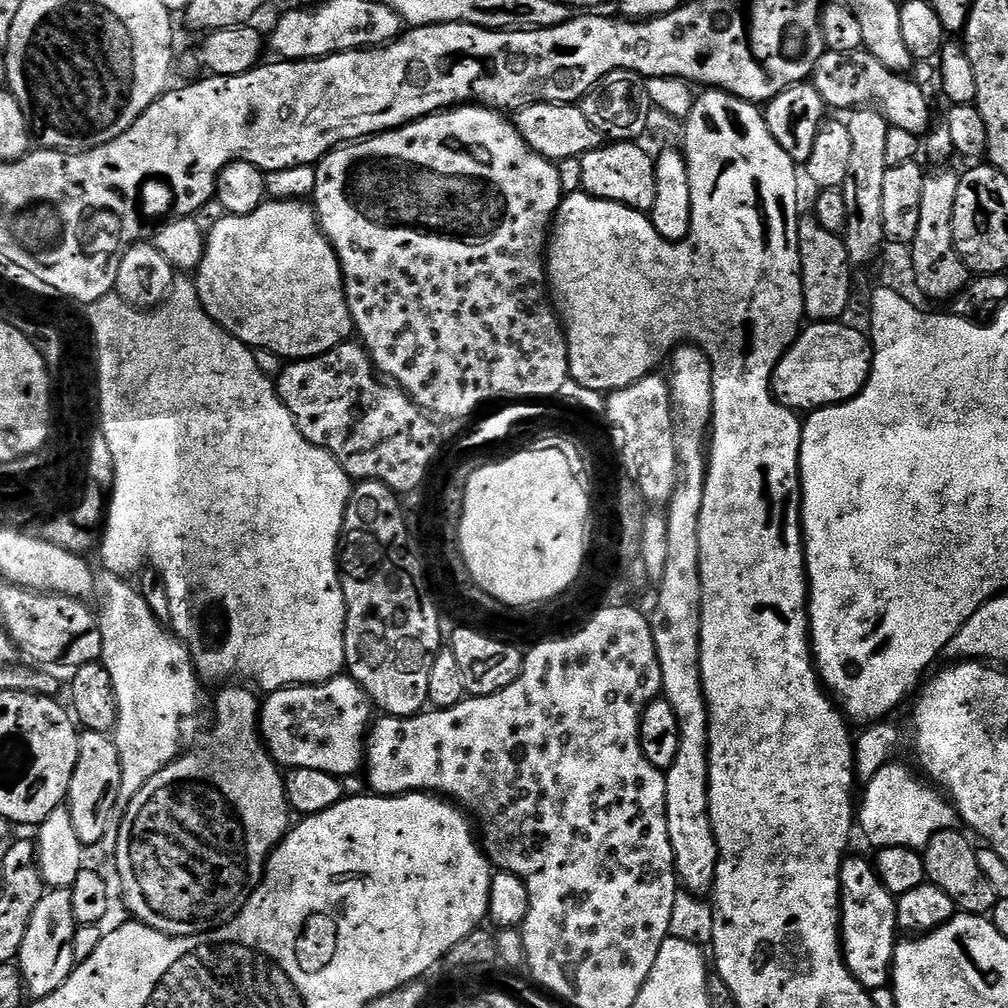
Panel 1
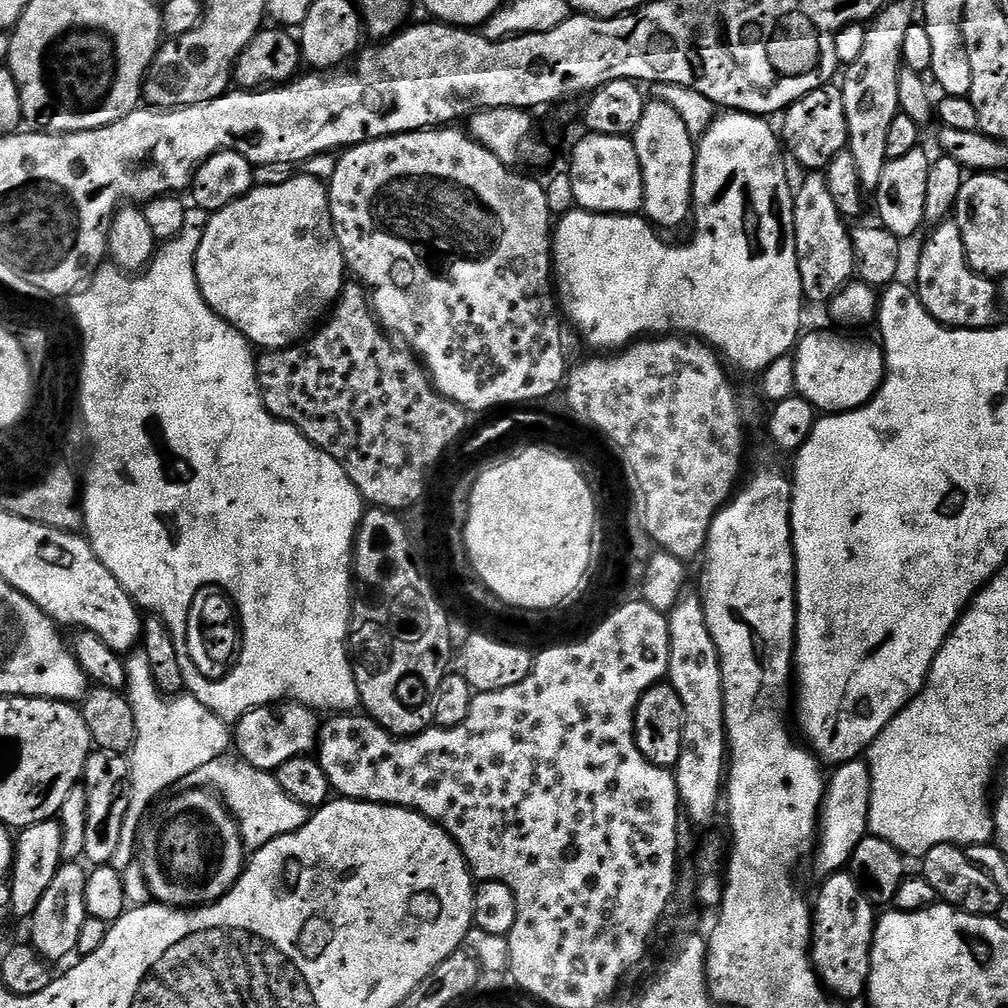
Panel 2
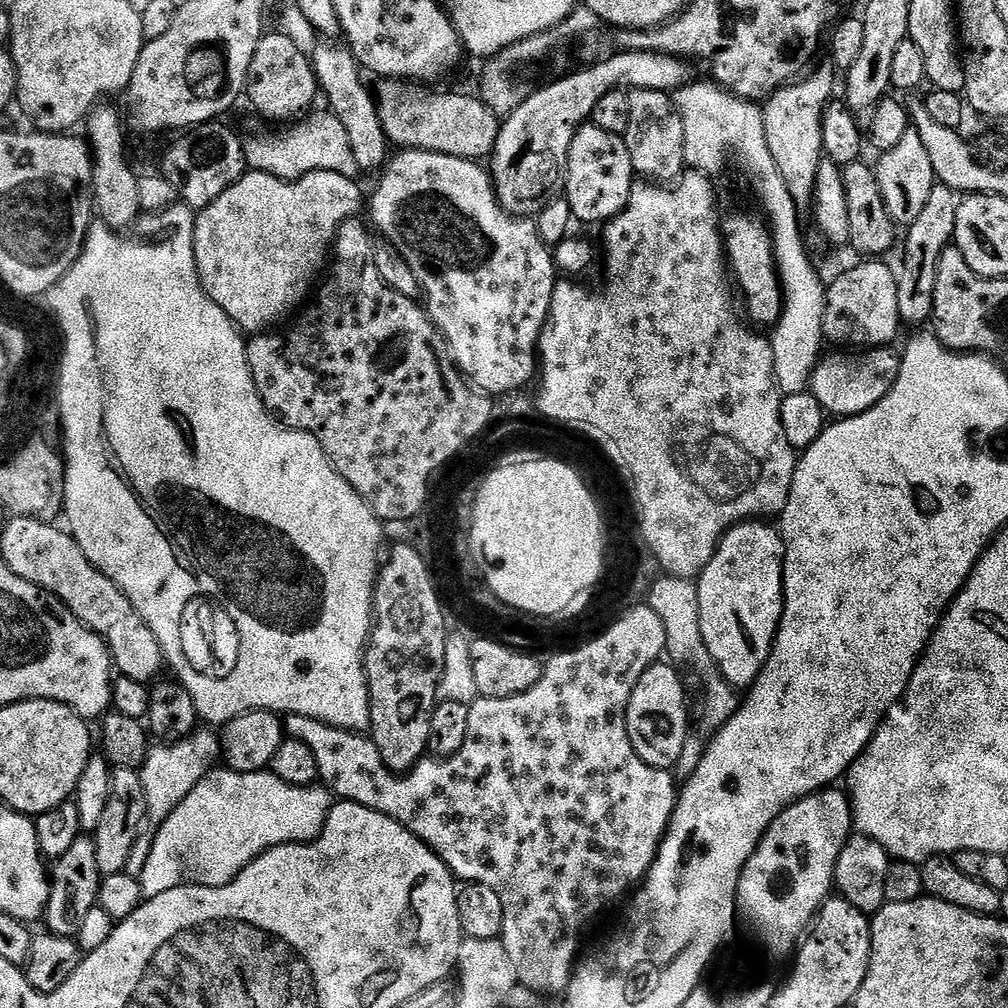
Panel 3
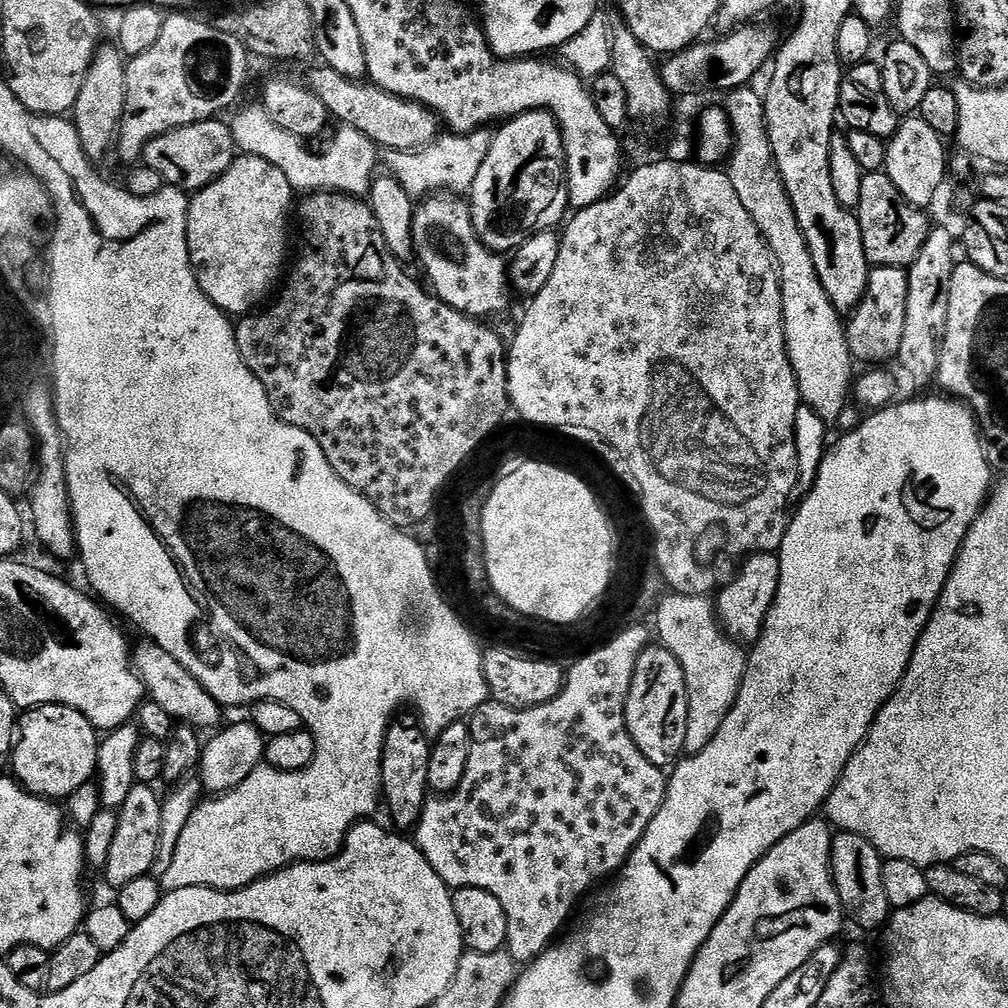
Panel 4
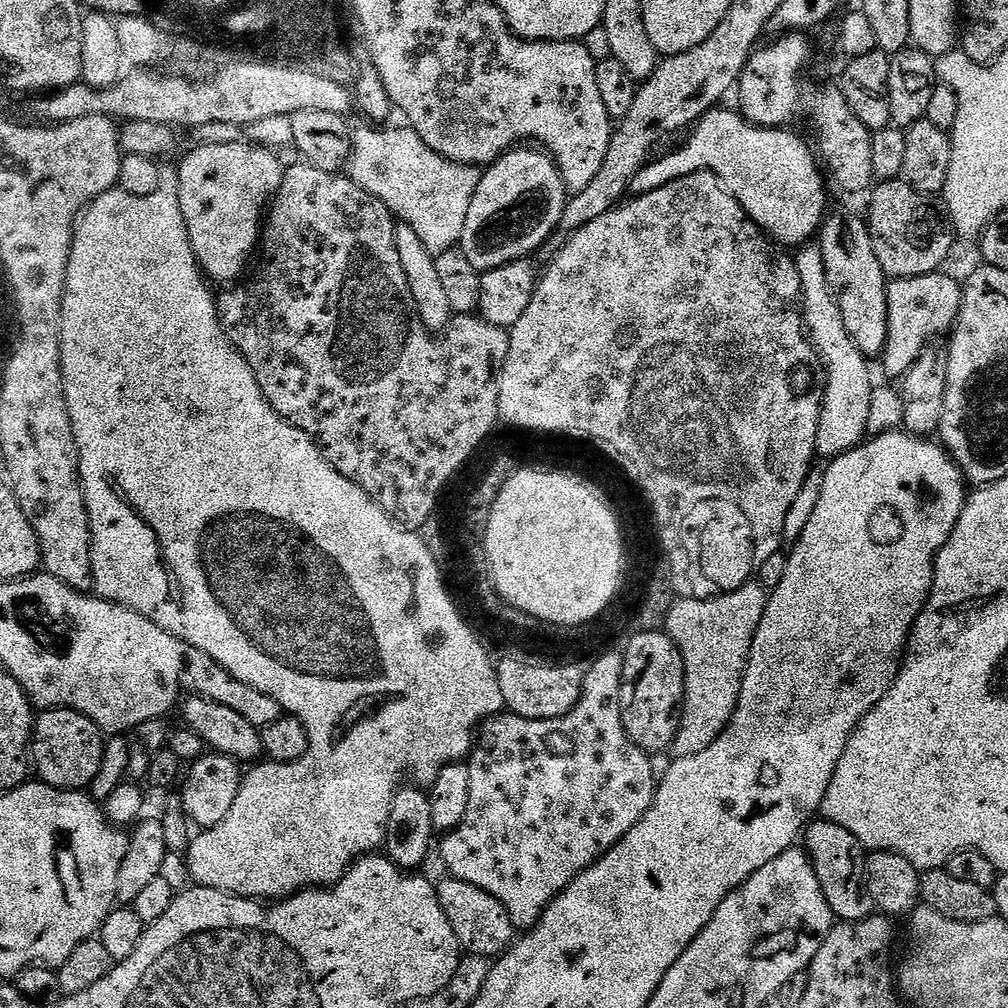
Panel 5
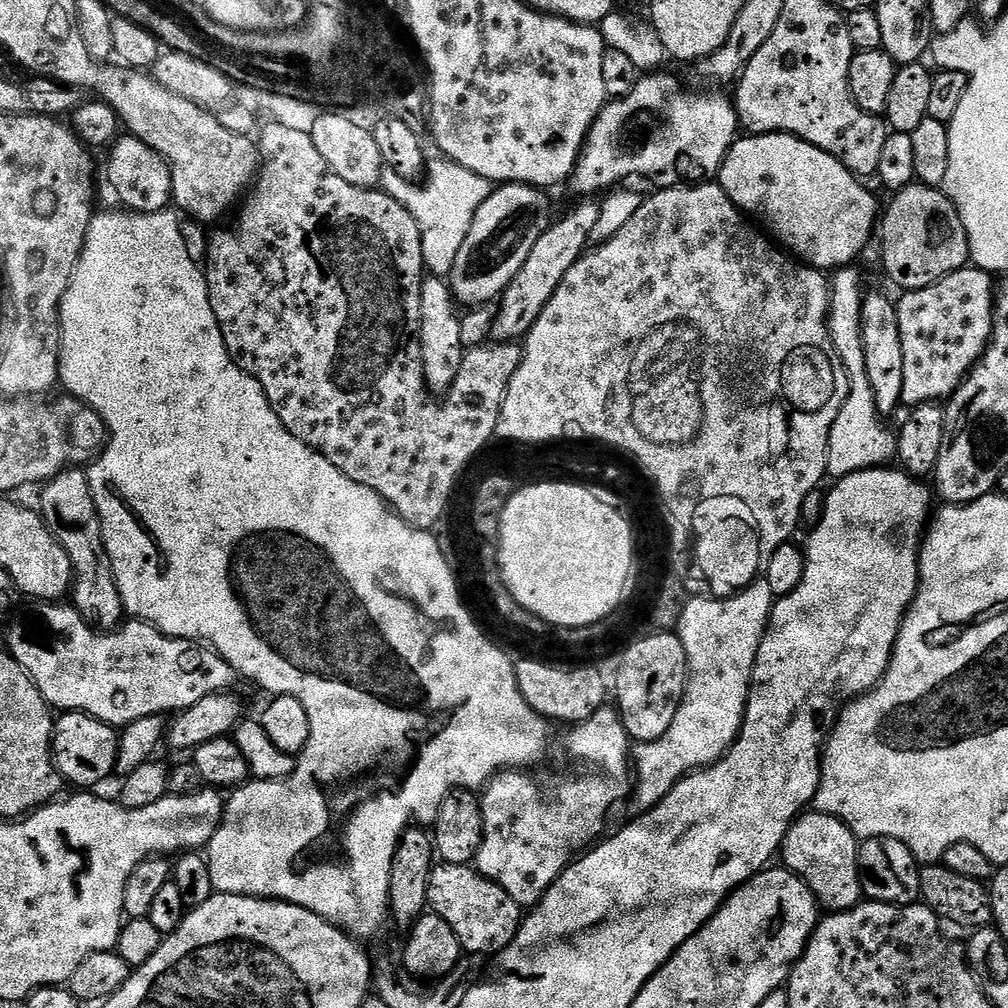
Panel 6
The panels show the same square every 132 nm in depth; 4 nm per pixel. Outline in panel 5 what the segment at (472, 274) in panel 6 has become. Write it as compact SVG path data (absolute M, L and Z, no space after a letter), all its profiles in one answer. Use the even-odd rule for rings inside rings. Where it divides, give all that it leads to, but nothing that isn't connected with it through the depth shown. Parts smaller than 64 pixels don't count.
M517 146L483 169L478 190L474 190L474 202L470 202L470 214L466 214L458 251L478 274L523 260L530 254L527 252L534 251L552 230L554 232L559 227L565 203L564 180L552 157L536 146Z

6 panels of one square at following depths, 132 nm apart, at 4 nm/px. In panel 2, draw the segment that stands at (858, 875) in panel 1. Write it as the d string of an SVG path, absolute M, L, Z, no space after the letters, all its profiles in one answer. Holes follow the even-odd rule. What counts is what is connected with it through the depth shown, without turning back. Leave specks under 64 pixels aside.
M846 870L825 875L823 880L812 910L812 964L821 984L833 997L841 1001L856 1000L859 996L861 999L872 969L872 936L878 912Z

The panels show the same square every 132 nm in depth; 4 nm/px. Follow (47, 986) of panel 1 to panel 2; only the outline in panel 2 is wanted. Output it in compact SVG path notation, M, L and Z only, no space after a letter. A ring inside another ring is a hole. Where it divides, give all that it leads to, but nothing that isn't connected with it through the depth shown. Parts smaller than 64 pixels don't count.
M76 862L61 863L58 874L54 874L54 882L50 882L50 890L42 894L42 902L38 902L38 910L30 918L32 937L30 943L45 960L55 962L73 955L78 946L78 934L82 934L82 926L89 919L86 910L86 882L88 872L80 869Z

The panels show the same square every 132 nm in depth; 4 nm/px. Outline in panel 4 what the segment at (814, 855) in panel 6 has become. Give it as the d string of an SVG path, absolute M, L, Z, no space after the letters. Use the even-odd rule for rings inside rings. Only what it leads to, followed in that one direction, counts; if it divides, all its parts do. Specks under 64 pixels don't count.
M837 831L832 837L832 881L838 890L847 919L860 928L872 932L887 925L894 909L886 898L886 886L882 882L885 857L866 838L853 832Z

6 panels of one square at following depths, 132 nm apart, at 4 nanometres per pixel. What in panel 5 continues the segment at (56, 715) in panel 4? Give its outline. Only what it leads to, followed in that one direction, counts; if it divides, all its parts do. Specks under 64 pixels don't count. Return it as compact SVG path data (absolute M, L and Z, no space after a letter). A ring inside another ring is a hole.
M50 708L35 717L30 745L30 760L43 783L51 788L84 790L102 766L105 733L90 718L73 708Z

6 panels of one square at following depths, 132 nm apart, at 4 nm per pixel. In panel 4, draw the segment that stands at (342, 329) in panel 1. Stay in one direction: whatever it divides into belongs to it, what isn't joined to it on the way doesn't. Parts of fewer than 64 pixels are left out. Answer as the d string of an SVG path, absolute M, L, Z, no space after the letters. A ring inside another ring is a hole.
M240 154L228 167L226 174L222 174L213 184L189 199L188 253L192 266L196 269L198 286L206 298L210 298L210 302L214 302L214 306L218 306L229 317L243 318L259 309L269 299L268 291L277 287L285 271L284 259L288 256L287 216L288 211L291 208L293 211L294 208L292 196L294 197L294 189L290 182L286 182L286 174L282 174L278 166L270 166L270 162L257 156Z

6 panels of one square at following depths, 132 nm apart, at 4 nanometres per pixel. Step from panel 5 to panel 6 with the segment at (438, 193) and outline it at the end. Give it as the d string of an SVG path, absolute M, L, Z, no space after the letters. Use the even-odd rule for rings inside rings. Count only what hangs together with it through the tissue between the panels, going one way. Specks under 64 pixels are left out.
M447 158L439 159L427 165L428 177L425 178L424 184L403 180L397 172L388 170L382 177L382 188L388 195L393 196L418 224L422 236L422 258L425 269L431 275L446 278L454 270L454 258L458 258L458 250L462 250L462 242L466 242L466 234L470 234L470 226L474 222L474 214L478 212L478 206L482 206L482 202L490 196L494 185L492 181L482 178L482 174L474 174L474 170L466 170L466 166L458 166Z

